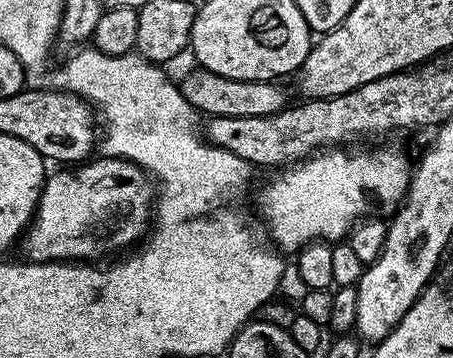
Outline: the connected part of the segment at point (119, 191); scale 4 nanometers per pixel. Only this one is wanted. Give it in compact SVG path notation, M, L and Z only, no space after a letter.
M94 157L77 169L55 171L42 186L38 208L20 243L29 262L102 261L113 251L133 248L147 234L156 191L151 176L135 163Z

